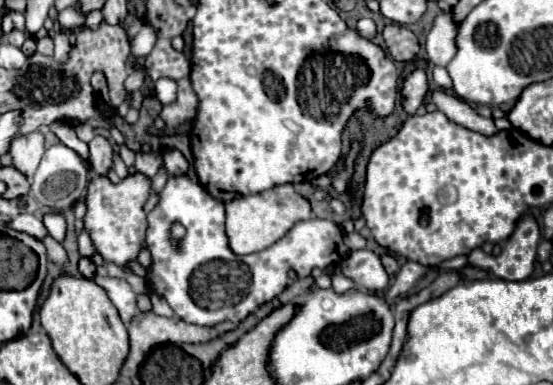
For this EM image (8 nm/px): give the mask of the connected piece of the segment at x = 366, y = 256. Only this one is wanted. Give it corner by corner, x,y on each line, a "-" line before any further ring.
367,248
353,250
347,258
343,258
341,274
351,278
357,286
363,286
375,292
383,292
389,282
389,276
381,264
381,258

